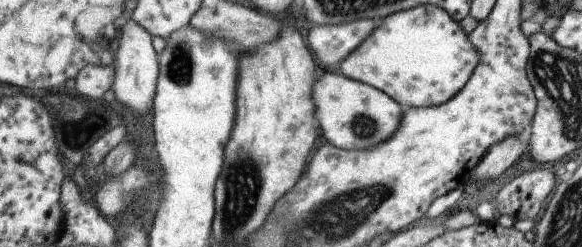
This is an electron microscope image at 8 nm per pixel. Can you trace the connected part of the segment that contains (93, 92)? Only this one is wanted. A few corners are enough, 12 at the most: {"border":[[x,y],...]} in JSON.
{"border":[[84,65],[74,78],[82,97],[99,99],[114,81],[108,65]]}

